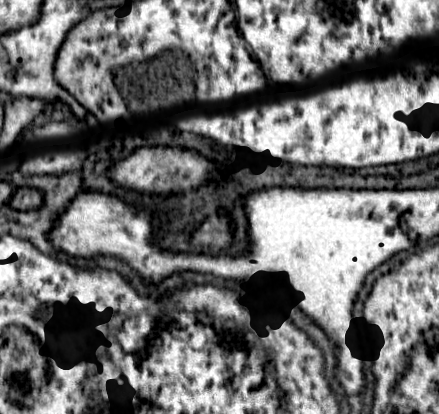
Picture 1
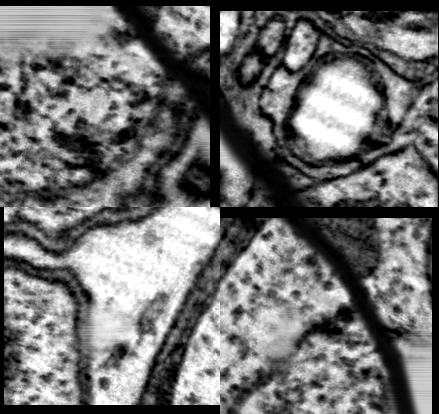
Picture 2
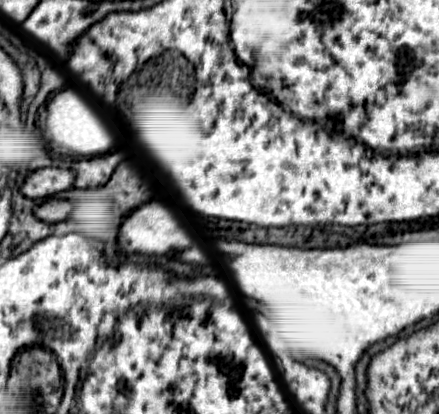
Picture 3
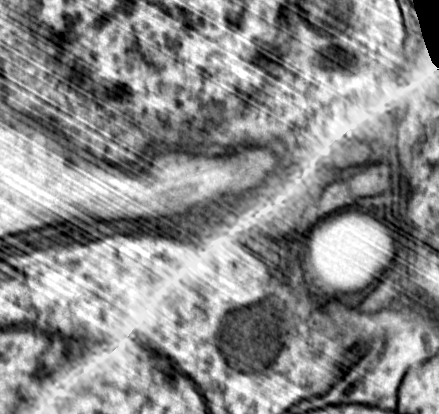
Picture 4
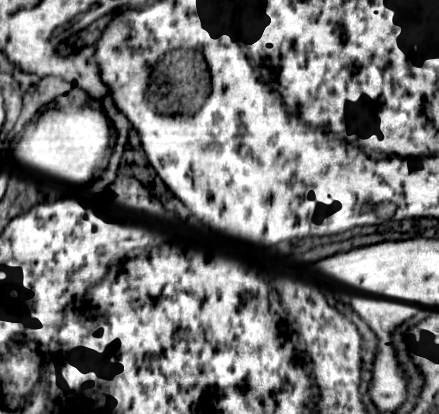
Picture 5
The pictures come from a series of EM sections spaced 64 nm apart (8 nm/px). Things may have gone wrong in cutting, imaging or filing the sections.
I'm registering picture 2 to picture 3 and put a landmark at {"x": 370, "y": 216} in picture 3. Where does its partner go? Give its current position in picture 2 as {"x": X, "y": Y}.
{"x": 191, "y": 349}

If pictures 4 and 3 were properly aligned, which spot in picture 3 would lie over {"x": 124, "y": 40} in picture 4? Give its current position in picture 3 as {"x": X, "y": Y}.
{"x": 240, "y": 391}

